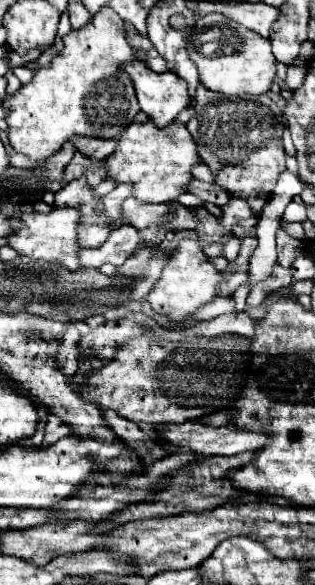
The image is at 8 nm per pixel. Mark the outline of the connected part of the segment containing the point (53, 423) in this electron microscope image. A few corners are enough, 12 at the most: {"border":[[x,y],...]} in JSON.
{"border":[[50,415],[42,445],[52,445],[72,435],[70,425]]}

